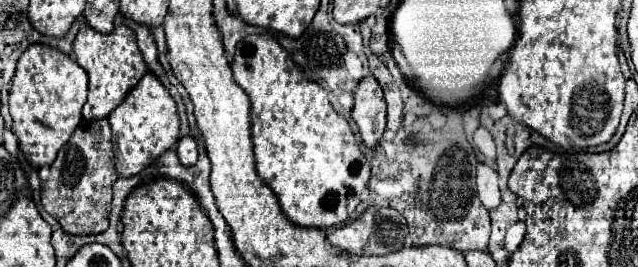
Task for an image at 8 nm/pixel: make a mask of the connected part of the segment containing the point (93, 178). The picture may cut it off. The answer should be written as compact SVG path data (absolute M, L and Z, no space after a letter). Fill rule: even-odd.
M105 117L91 121L83 119L71 139L57 153L57 159L51 163L49 181L41 187L41 203L67 233L103 233L109 227L107 217L111 207L111 185L115 179L117 171L113 165L109 121Z

